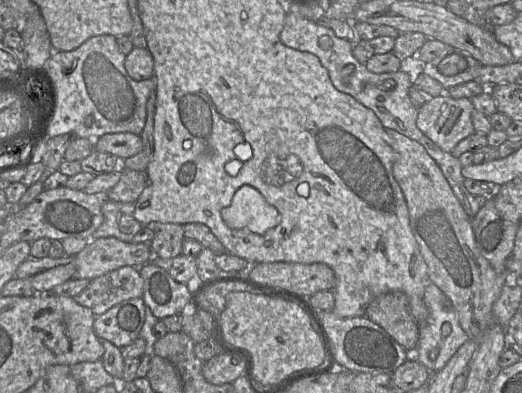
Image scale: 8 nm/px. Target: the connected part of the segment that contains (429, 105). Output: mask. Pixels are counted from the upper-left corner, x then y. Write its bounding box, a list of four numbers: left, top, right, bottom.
[417,93,475,153]

